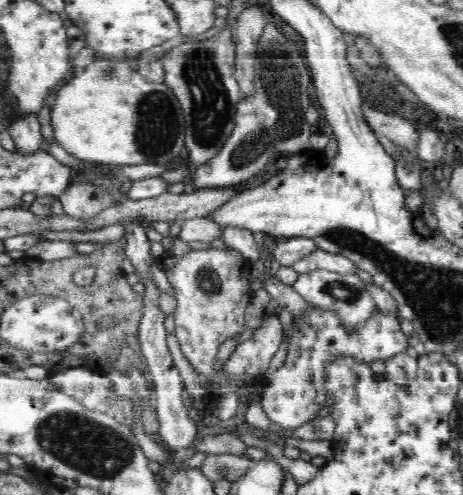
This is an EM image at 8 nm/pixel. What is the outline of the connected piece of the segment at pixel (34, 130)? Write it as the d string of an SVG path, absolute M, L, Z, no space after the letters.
M22 116L9 128L10 136L16 144L16 152L22 154L40 152L45 142L41 134L38 116Z

